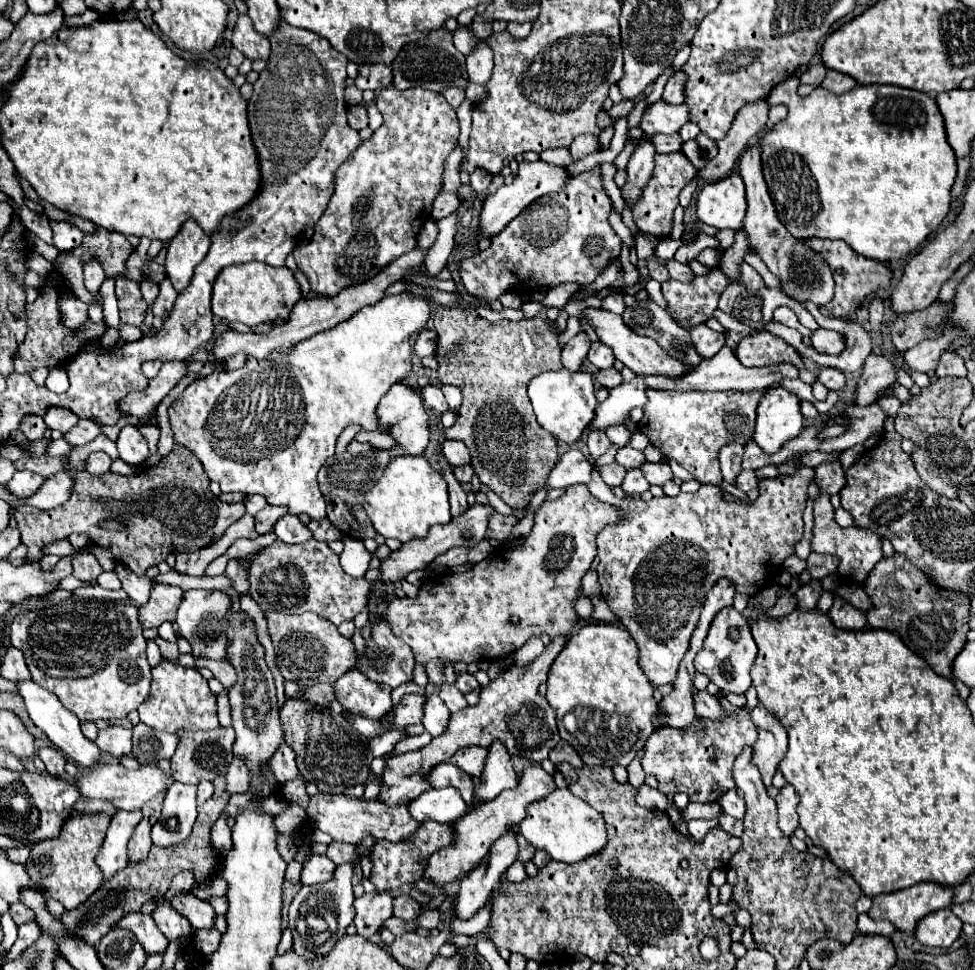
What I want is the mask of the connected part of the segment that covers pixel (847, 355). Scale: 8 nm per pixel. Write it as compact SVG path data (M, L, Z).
M811 301L801 303L815 318L820 327L840 332L845 337L845 349L840 355L820 355L816 363L824 367L834 367L840 371L858 371L872 351L870 333L856 321L830 318L822 315Z

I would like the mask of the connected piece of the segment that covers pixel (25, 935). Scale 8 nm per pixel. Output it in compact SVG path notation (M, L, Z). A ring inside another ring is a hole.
M34 921L24 923L18 927L18 939L16 939L14 947L24 951L28 945L32 945L32 941L36 941L36 937L38 937L38 925Z

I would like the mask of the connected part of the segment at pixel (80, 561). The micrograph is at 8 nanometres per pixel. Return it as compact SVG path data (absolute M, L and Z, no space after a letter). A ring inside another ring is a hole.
M84 553L84 555L76 557L76 559L72 561L72 565L74 565L74 573L72 573L72 575L74 575L76 579L80 579L80 581L86 581L86 583L98 579L98 575L104 571L104 569L100 567L98 559L96 559L92 553Z

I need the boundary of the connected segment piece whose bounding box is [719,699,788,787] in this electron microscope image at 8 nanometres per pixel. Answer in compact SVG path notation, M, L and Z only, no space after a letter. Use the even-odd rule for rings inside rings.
M723 699L719 701L727 712L746 711L750 715L750 719L754 721L754 725L758 729L758 741L752 747L754 749L754 759L752 761L760 769L764 785L770 787L772 777L776 773L776 767L778 767L778 763L782 761L782 757L786 755L786 749L788 749L786 729L780 725L780 719L772 717L772 713L768 713L768 709L764 709L762 705L756 705L756 707L748 709L748 707L730 705Z

